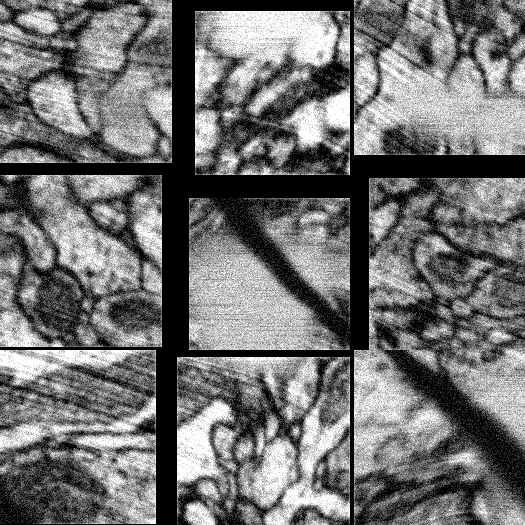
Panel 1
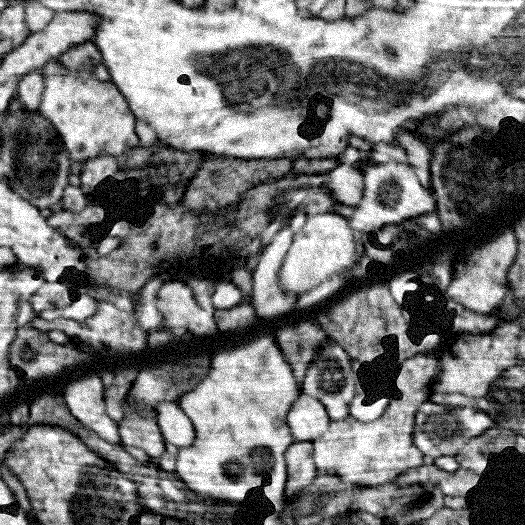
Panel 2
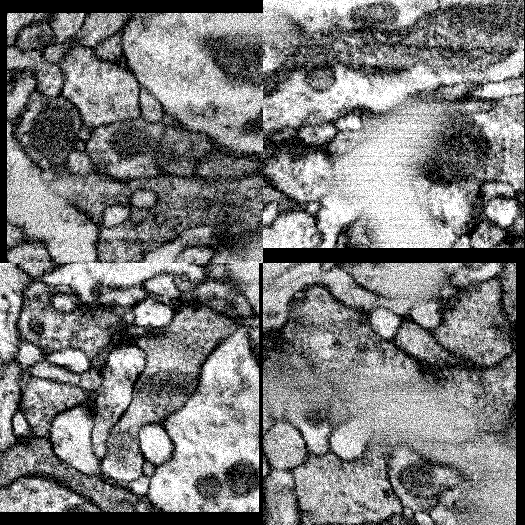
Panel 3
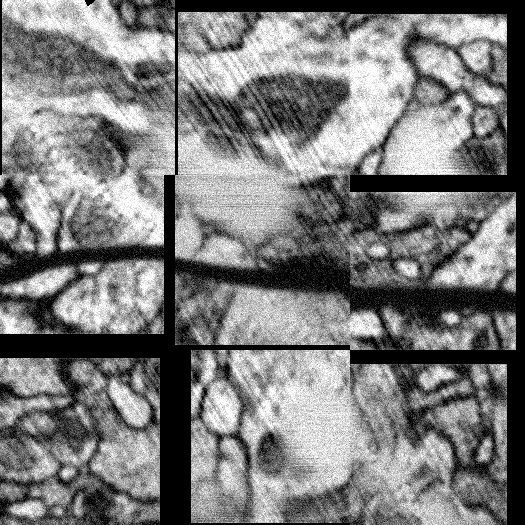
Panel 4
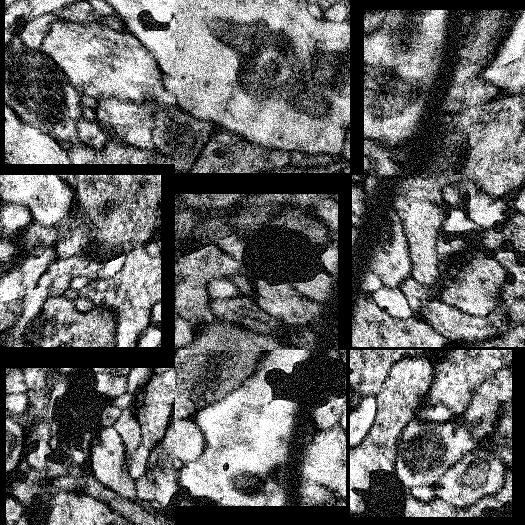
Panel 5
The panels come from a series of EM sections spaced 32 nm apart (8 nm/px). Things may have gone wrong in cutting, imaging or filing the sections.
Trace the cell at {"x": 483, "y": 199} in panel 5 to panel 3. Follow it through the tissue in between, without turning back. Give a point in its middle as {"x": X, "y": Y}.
{"x": 504, "y": 211}

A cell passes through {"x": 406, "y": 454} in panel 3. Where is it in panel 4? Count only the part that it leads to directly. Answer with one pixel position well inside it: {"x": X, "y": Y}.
{"x": 70, "y": 438}

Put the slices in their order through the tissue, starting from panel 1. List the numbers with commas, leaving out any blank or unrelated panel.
1, 3, 4, 2, 5

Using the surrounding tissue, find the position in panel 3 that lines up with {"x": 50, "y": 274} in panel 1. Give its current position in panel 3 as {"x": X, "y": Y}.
{"x": 51, "y": 104}

